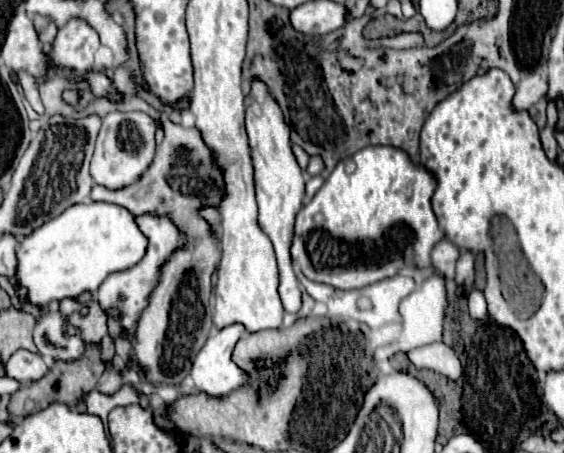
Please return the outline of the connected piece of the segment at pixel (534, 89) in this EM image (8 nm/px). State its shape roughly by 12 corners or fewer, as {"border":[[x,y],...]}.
{"border":[[548,64],[528,70],[514,108],[528,110],[548,92]]}

